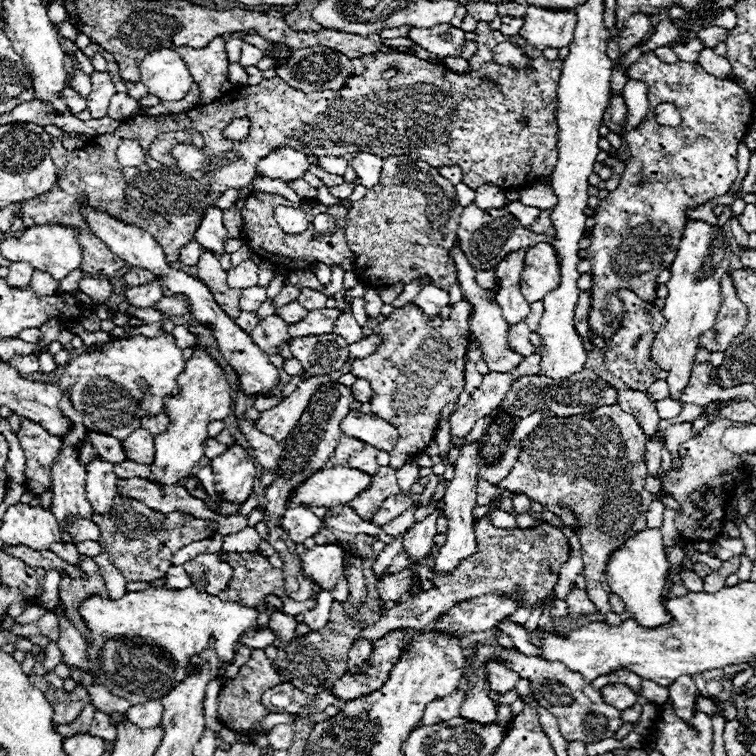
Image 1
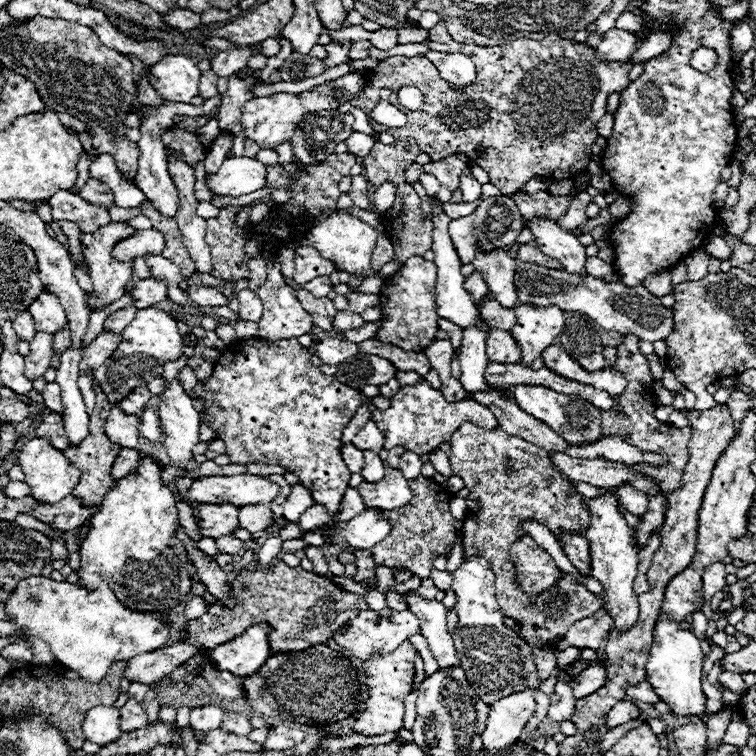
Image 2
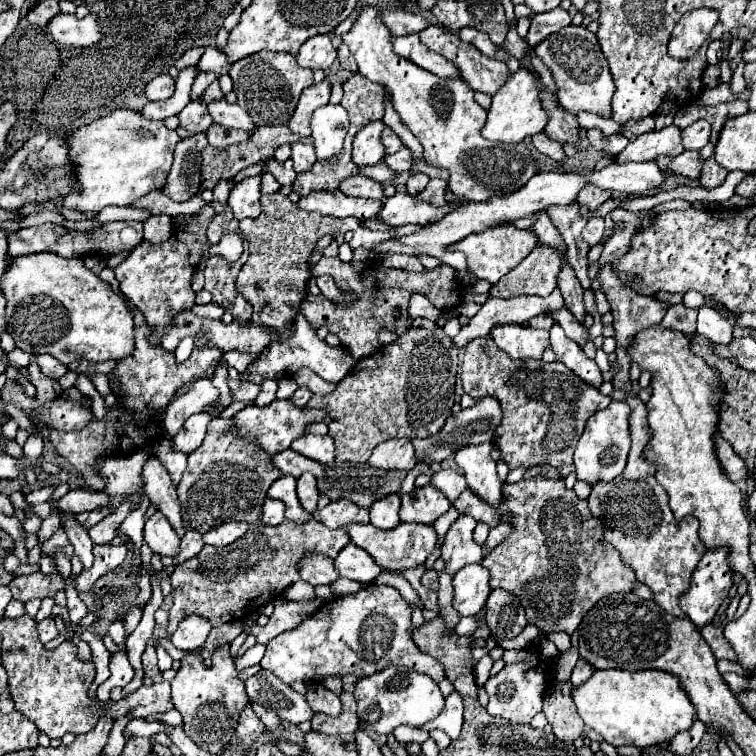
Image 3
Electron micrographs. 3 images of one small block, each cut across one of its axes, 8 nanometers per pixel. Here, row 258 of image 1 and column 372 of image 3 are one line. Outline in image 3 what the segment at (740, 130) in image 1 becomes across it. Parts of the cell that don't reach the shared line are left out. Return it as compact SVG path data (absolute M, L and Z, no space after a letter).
M374 586L356 594L338 596L328 600L314 616L306 618L294 630L268 642L260 666L276 674L286 684L296 680L320 682L320 678L344 674L356 674L362 678L388 666L414 668L440 684L444 678L444 668L436 658L430 658L418 650L412 640L410 618L410 604L392 586Z

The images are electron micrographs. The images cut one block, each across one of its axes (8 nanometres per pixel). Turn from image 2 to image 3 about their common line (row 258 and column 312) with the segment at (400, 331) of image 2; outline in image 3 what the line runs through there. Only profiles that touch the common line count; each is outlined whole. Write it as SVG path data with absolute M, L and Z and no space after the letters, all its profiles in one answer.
M274 400L268 406L256 406L256 404L248 404L244 410L240 410L238 414L234 414L234 424L236 424L236 434L246 436L246 438L254 438L262 444L262 448L268 454L278 454L280 450L290 448L292 440L300 438L302 434L306 434L308 424L314 422L322 422L326 418L324 410L316 410L316 408L298 408L292 404L292 400Z

